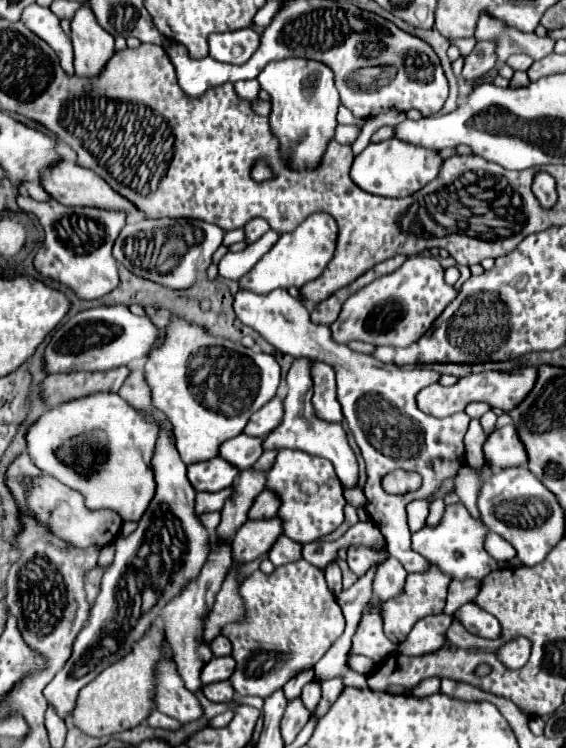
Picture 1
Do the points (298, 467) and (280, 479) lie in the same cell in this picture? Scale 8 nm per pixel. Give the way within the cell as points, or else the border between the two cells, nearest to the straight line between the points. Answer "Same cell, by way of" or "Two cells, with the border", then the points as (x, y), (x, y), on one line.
Same cell, by way of (286, 468)

